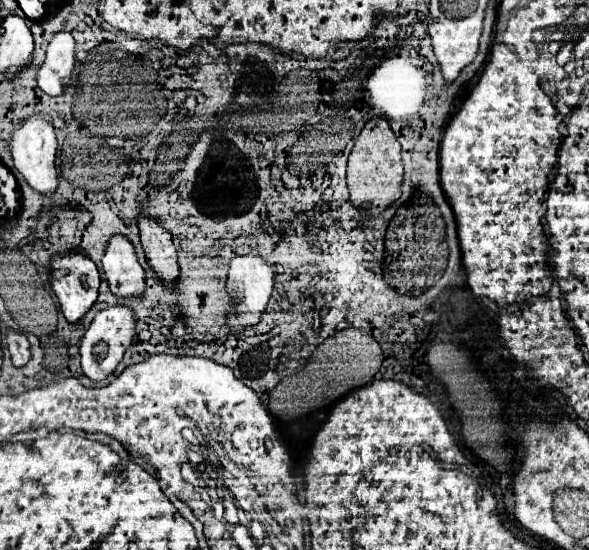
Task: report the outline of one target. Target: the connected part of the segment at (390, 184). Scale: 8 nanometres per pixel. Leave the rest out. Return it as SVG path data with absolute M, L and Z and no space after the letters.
M372 118L364 130L360 132L350 158L348 158L348 190L350 190L350 202L358 210L370 210L374 216L382 214L386 208L390 208L398 196L402 196L402 160L400 160L400 144L390 130L390 124L386 118Z

